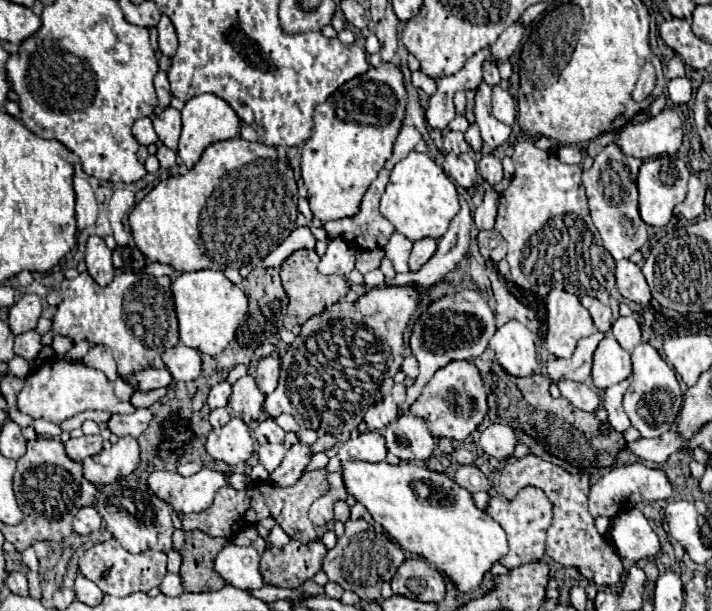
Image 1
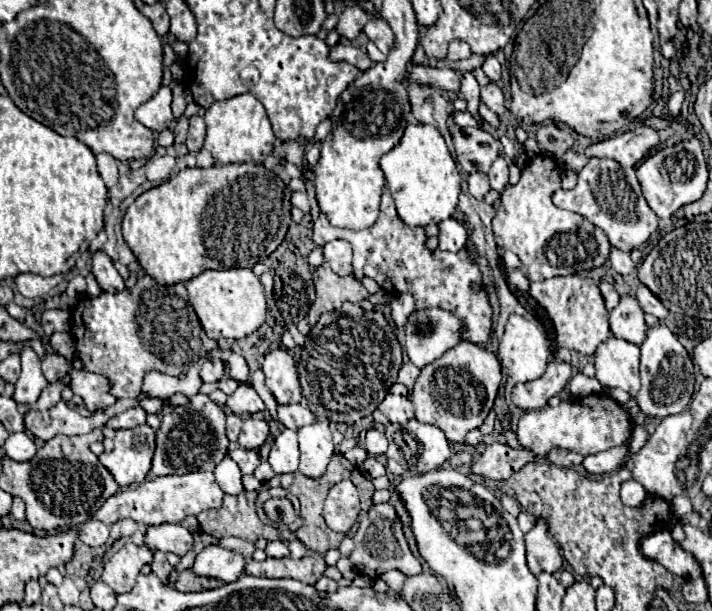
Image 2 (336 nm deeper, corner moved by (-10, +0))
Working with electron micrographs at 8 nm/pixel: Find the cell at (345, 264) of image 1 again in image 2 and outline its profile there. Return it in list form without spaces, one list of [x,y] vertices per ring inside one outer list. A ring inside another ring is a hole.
[[[346,240],[328,242],[324,246],[324,260],[338,276],[352,274],[352,246]]]

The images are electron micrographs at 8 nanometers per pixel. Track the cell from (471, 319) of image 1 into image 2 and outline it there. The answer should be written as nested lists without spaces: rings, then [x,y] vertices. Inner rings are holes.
[[[440,308],[412,312],[404,330],[406,354],[418,368],[434,362],[462,340],[460,320]]]

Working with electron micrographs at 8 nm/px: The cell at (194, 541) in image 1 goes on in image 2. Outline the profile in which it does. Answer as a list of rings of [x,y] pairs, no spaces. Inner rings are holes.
[[[184,570],[180,572],[178,580],[176,580],[176,588],[180,592],[202,592],[202,590],[210,590],[210,588],[218,588],[222,586],[224,582],[222,580],[216,580],[216,578],[202,578],[202,576],[196,576],[192,570]]]

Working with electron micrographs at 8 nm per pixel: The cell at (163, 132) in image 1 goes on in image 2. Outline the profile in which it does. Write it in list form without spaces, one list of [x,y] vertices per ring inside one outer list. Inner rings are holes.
[[[200,116],[190,118],[190,128],[188,128],[188,138],[186,146],[190,152],[198,152],[204,146],[204,136],[206,136],[206,124]]]

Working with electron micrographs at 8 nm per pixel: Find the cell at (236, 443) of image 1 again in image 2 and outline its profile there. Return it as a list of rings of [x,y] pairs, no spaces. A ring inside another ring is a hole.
[[[246,418],[244,420],[244,426],[242,426],[242,432],[238,436],[238,444],[242,448],[248,448],[248,450],[256,450],[260,448],[266,438],[268,438],[268,432],[270,432],[270,426],[266,420],[254,420],[254,418]]]

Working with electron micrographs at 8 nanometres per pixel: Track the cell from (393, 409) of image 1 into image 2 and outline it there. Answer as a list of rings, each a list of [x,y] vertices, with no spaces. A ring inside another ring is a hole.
[[[388,394],[378,404],[378,410],[392,423],[406,424],[410,418],[414,418],[414,406],[408,396]]]

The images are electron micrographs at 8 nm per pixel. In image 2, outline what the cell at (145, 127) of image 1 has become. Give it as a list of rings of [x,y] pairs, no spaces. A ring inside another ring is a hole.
[[[160,86],[158,94],[152,96],[146,104],[142,104],[138,110],[136,110],[136,120],[142,122],[146,128],[150,130],[156,130],[156,132],[162,132],[170,126],[172,122],[172,90],[170,86]]]

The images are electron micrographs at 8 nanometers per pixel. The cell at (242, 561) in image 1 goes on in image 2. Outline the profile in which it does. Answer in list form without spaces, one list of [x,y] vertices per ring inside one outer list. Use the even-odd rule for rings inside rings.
[[[218,544],[206,546],[194,560],[192,572],[196,576],[210,576],[210,578],[220,578],[224,582],[234,582],[242,572],[244,572],[246,560],[230,552]]]

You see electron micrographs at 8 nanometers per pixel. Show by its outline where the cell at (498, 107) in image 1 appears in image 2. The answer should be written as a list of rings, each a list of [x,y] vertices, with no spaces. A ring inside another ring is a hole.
[[[486,56],[486,60],[484,60],[484,64],[482,64],[482,70],[484,70],[484,74],[490,78],[490,80],[500,80],[500,62],[496,60],[496,56]]]

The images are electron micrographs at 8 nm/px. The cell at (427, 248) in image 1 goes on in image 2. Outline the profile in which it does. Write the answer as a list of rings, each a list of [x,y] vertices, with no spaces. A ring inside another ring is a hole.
[[[448,218],[444,222],[438,224],[440,228],[440,248],[442,250],[450,250],[450,252],[458,252],[466,246],[466,228],[462,226],[462,222]]]

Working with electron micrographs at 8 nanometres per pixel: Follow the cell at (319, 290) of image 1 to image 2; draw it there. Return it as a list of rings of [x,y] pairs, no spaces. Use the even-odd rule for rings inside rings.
[[[322,264],[320,268],[314,270],[314,286],[316,286],[316,300],[310,306],[308,316],[298,322],[298,330],[306,336],[312,326],[316,324],[316,320],[320,318],[322,312],[328,310],[336,310],[338,306],[342,306],[344,302],[360,302],[366,300],[370,294],[368,290],[358,284],[358,280],[354,276],[338,276],[334,274],[328,264]]]

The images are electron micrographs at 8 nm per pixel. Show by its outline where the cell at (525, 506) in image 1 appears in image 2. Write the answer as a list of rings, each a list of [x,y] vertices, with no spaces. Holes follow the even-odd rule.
[[[538,520],[536,526],[526,534],[526,558],[528,568],[534,576],[540,572],[556,572],[562,568],[562,556],[558,544],[548,534],[546,520]]]

